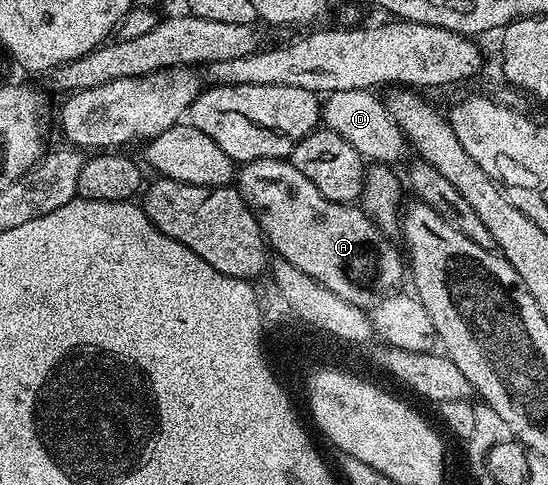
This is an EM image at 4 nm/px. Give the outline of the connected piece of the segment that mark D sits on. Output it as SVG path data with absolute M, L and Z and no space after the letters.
M373 90L331 92L324 99L320 121L324 129L334 130L336 134L343 136L347 144L361 153L362 159L375 164L397 164L405 150L407 152L407 141L384 101L380 97L377 99L375 95Z

